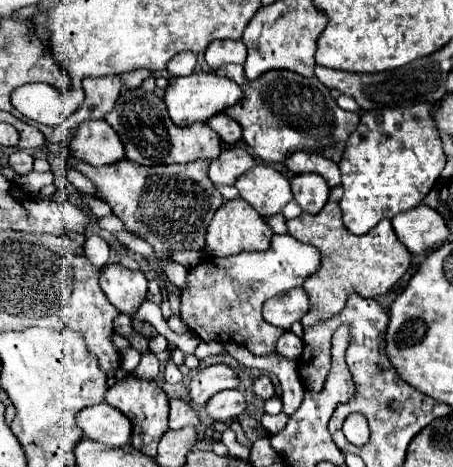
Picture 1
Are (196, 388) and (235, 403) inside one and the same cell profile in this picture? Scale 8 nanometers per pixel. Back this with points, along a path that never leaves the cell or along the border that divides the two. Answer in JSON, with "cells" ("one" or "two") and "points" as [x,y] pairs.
{"cells":"two","points":[[206,406],[206,403],[214,395],[220,394],[220,391],[241,388]]}

